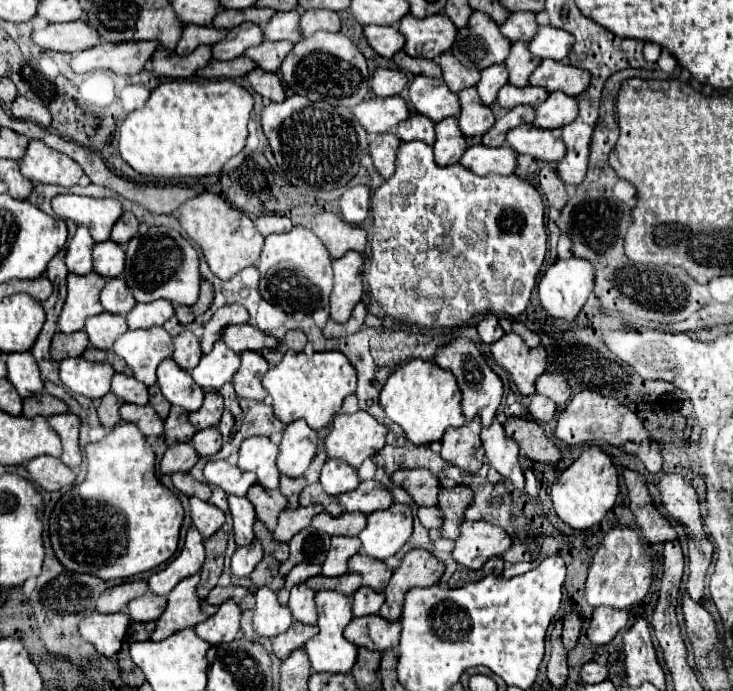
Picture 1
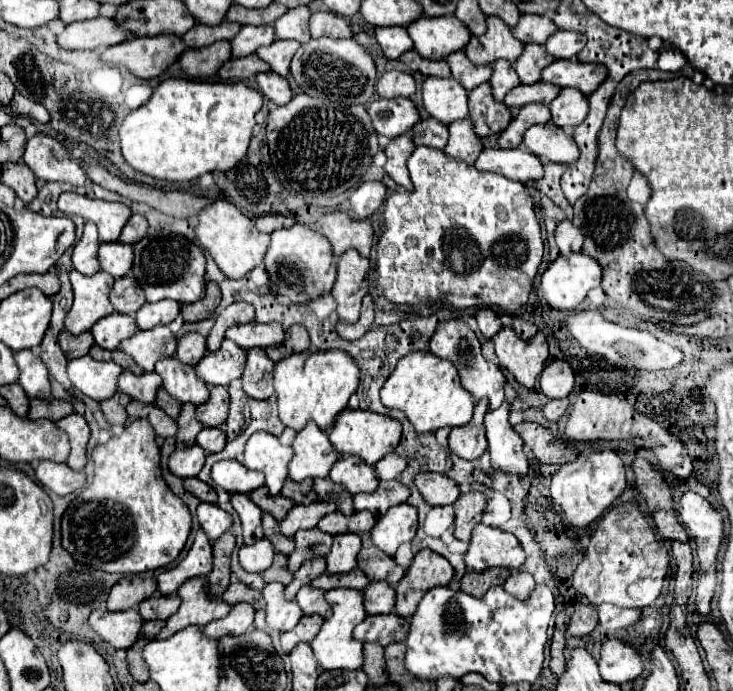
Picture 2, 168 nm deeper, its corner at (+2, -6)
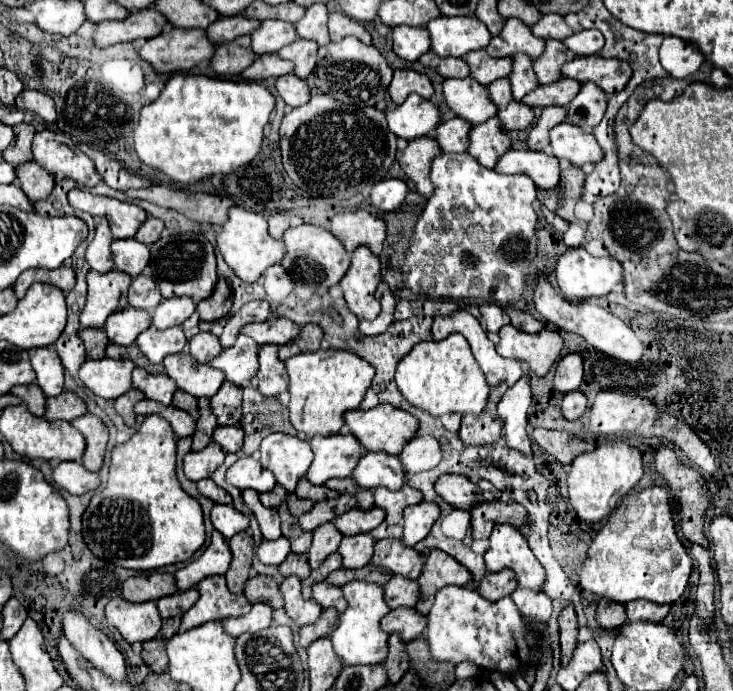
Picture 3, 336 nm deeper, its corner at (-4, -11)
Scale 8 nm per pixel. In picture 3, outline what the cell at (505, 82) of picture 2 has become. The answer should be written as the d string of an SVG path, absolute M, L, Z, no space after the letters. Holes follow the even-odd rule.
M527 54L515 56L515 64L513 64L513 72L511 72L509 80L511 80L511 88L513 88L513 98L517 102L527 92L531 92L531 90L535 90L539 86L537 76L533 72L533 60Z

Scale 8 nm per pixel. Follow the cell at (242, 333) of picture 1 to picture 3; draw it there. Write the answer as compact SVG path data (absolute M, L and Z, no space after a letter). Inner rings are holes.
M269 318L259 324L247 324L247 326L243 326L241 332L251 336L259 346L265 346L265 344L281 346L281 344L295 340L299 336L301 328L287 318Z

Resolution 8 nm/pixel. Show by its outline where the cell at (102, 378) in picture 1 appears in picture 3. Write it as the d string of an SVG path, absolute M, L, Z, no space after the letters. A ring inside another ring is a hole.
M85 360L79 376L83 384L105 400L115 400L131 390L131 370L135 364L131 360Z

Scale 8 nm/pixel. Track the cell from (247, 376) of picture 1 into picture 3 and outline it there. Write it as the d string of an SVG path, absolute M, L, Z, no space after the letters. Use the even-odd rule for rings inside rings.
M267 344L259 352L257 388L267 396L279 396L289 386L285 362L279 360L279 346Z

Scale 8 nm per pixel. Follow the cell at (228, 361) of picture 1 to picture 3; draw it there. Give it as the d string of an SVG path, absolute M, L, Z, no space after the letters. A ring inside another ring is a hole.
M241 334L231 348L225 348L211 362L211 366L223 370L229 382L243 386L257 374L259 370L257 358L259 358L259 344L253 338Z

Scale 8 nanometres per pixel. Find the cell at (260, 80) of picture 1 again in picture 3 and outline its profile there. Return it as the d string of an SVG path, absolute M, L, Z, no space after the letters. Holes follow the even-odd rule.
M285 74L277 80L277 90L279 90L279 96L289 104L289 106L303 106L311 100L311 90L307 86L305 80L297 78L295 74Z

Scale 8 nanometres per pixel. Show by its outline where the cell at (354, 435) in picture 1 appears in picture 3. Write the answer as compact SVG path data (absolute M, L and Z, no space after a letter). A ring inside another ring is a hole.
M379 404L371 410L345 412L345 426L361 440L361 444L367 452L385 450L387 454L401 454L403 446L415 436L417 428L419 428L419 420L401 408L395 408L391 404Z

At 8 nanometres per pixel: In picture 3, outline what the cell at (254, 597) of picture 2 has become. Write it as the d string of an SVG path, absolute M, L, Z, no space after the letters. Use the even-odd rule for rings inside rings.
M253 576L243 592L249 600L255 602L267 602L273 608L283 608L283 596L279 590L279 584L271 576Z

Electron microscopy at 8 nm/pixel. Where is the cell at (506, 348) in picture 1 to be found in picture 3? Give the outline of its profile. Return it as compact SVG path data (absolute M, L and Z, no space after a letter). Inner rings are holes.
M507 324L499 330L497 352L503 358L521 358L527 362L529 370L537 376L545 376L549 368L559 360L563 338L559 332L543 328L539 334L527 334Z

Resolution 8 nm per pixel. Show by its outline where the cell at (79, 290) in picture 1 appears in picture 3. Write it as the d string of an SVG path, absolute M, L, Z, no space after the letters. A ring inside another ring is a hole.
M89 270L87 284L89 284L89 294L87 294L87 304L81 312L81 326L101 328L107 316L127 306L127 290L131 284L131 276L119 270L111 270L105 274Z

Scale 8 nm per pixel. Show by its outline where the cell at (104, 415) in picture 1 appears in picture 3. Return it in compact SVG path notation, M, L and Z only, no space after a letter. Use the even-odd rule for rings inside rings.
M129 390L129 392L125 392L123 396L119 396L117 400L115 400L115 410L123 416L123 420L125 420L125 424L127 426L133 426L135 424L135 412L133 412L133 406L139 402L139 400L143 400L145 398L145 394L141 392L141 390Z

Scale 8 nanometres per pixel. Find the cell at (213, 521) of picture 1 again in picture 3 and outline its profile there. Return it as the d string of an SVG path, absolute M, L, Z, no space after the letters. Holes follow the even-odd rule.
M215 504L213 506L211 522L213 522L215 530L219 530L227 540L231 540L231 536L235 536L237 532L247 530L247 526L249 526L249 518L227 504Z

